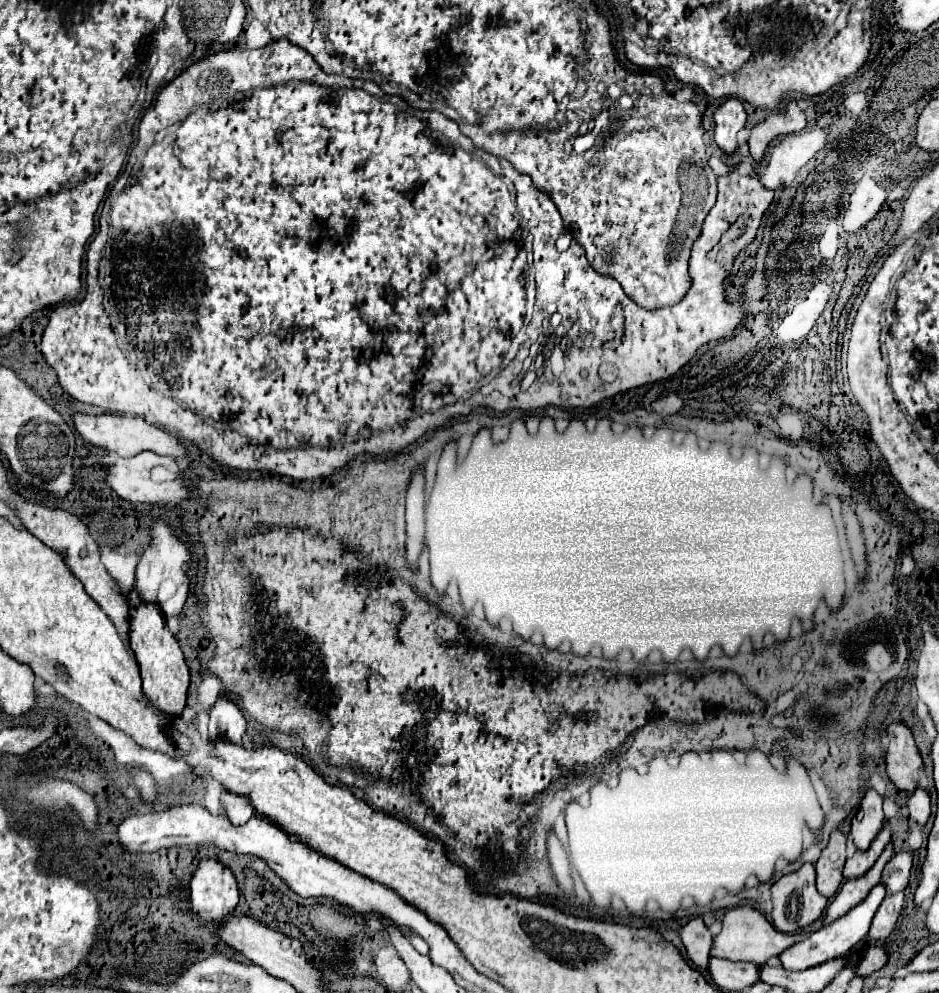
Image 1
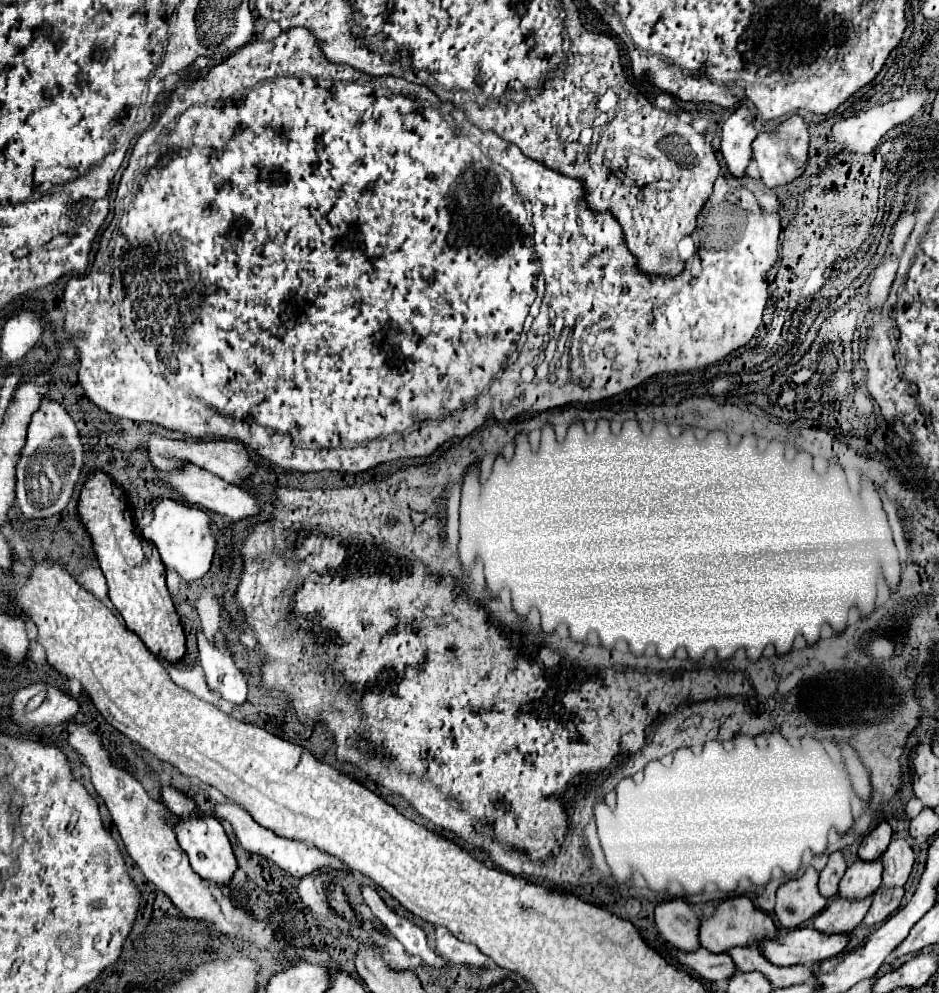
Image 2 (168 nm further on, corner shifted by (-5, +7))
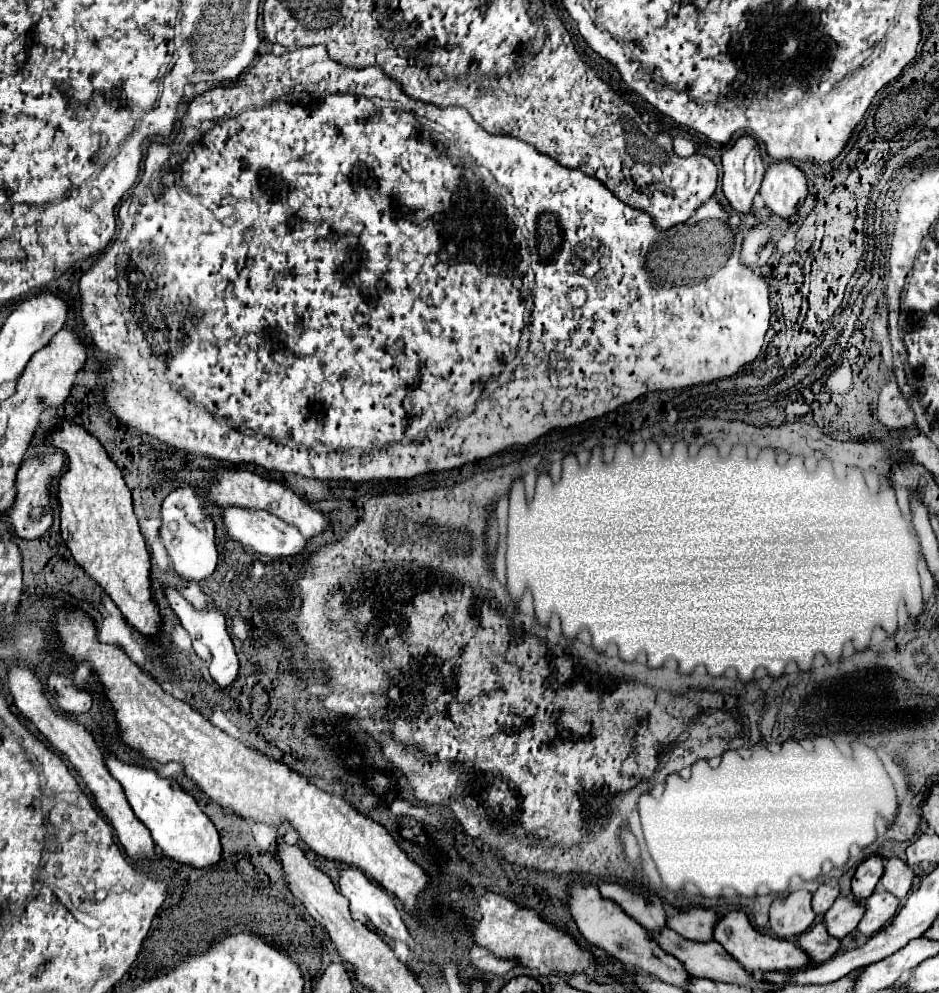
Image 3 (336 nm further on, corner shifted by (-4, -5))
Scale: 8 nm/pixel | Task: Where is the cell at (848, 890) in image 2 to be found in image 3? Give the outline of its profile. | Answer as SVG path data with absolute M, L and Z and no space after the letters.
M841 895L835 905L825 913L825 925L829 935L843 939L849 935L861 921L861 915L865 913L865 899L859 901L853 895Z

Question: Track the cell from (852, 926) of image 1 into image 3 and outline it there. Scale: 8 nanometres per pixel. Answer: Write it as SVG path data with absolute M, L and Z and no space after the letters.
M731 911L731 913L723 915L721 923L717 923L717 929L715 929L715 941L719 941L729 955L733 955L747 971L751 971L755 975L771 973L771 971L787 973L787 971L797 971L797 969L805 969L811 965L809 955L795 941L761 935L757 929L751 927L751 923L743 911Z

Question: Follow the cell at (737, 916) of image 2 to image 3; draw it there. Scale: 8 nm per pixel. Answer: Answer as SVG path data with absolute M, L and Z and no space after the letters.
M695 907L685 913L679 911L679 913L669 915L669 929L677 931L679 935L683 935L689 941L707 943L707 941L713 941L713 929L719 919L721 919L719 913L715 913L711 909Z

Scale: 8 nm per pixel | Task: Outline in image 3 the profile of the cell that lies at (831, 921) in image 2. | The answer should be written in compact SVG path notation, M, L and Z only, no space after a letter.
M817 923L815 927L811 927L809 931L805 931L801 937L799 937L799 947L805 949L811 957L811 961L815 965L819 963L825 963L829 961L837 951L839 951L839 945L841 945L841 939L837 937L831 937L827 933L827 927L825 923Z

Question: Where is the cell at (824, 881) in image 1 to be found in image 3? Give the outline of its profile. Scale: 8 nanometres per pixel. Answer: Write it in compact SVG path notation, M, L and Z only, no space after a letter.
M837 879L825 881L825 883L813 893L813 911L815 911L817 915L825 915L827 909L835 903L837 897L839 897L839 883L837 883Z

